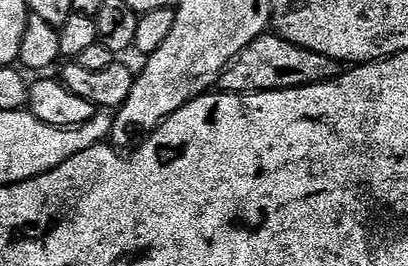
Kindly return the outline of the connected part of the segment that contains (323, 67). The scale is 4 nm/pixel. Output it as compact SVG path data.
M275 32L260 34L255 41L247 44L231 64L222 72L219 86L226 94L254 94L260 90L290 90L300 86L313 86L317 82L331 82L343 72L342 63L334 58L299 48L283 40Z

